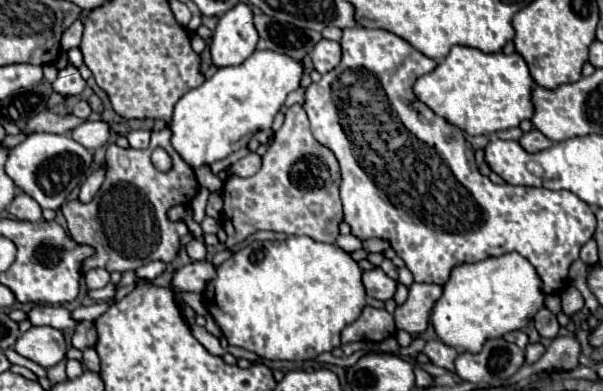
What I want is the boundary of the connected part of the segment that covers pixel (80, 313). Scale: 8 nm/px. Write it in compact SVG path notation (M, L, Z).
M107 302L94 304L88 307L81 306L72 311L72 317L78 322L94 321L98 316L102 315L109 308Z

